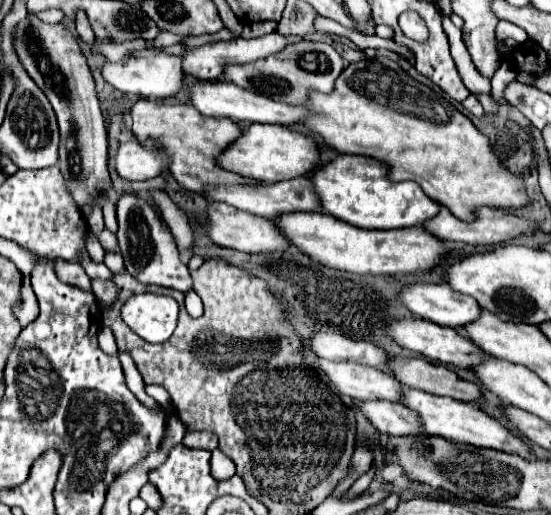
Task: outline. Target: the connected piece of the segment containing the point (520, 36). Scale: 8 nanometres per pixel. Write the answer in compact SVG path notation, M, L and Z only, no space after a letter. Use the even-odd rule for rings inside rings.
M498 22L496 28L496 40L502 44L506 38L514 38L518 42L526 42L526 32L522 28L518 28L512 22Z

